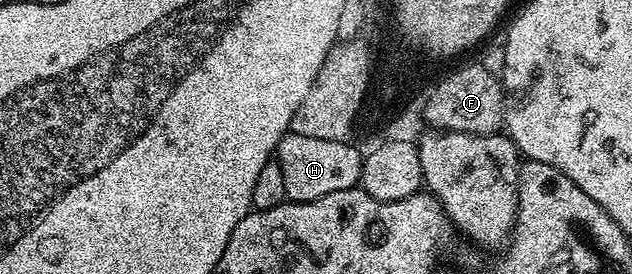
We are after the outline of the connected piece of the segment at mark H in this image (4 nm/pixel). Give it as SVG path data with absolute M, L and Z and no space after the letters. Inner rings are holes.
M302 133L288 134L278 141L274 162L282 169L288 199L293 203L318 201L326 193L357 186L360 181L361 152L356 152L348 141L318 141L318 137L302 137Z

